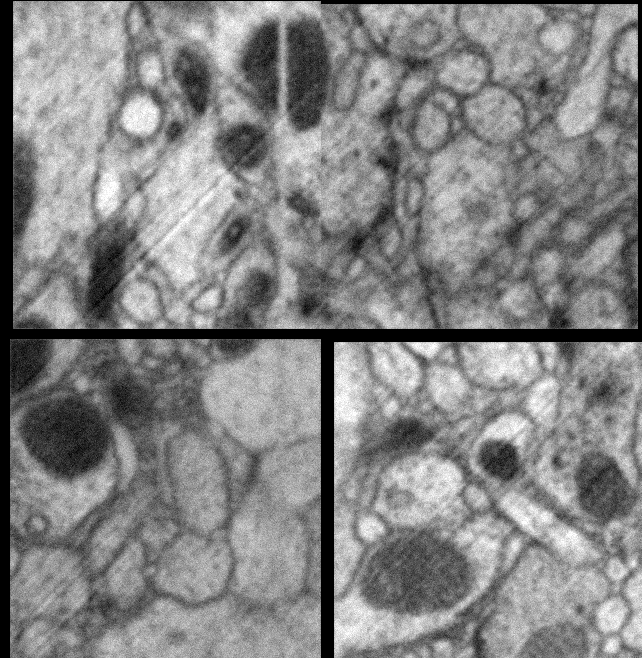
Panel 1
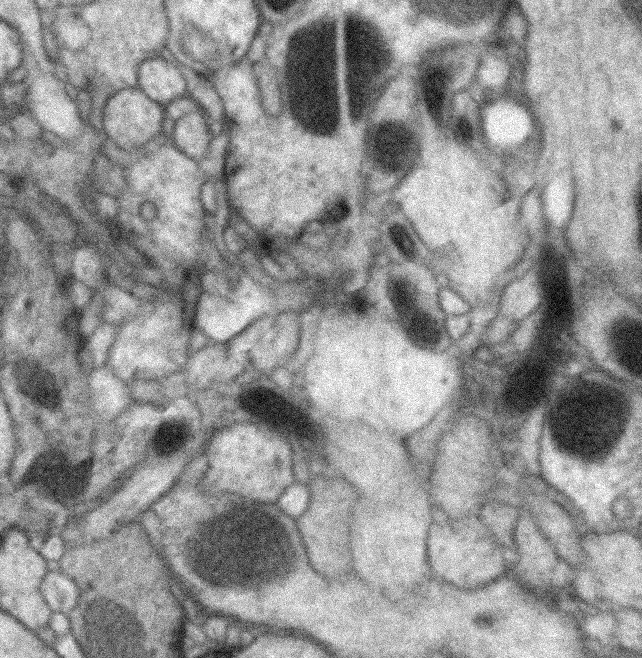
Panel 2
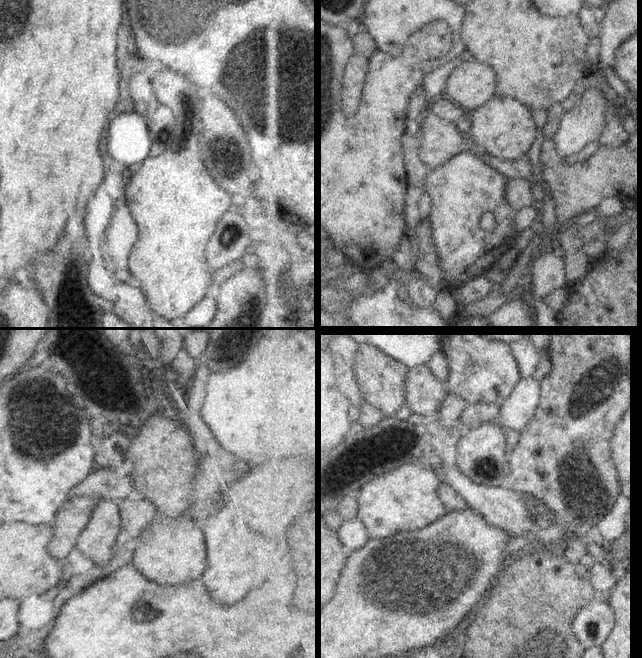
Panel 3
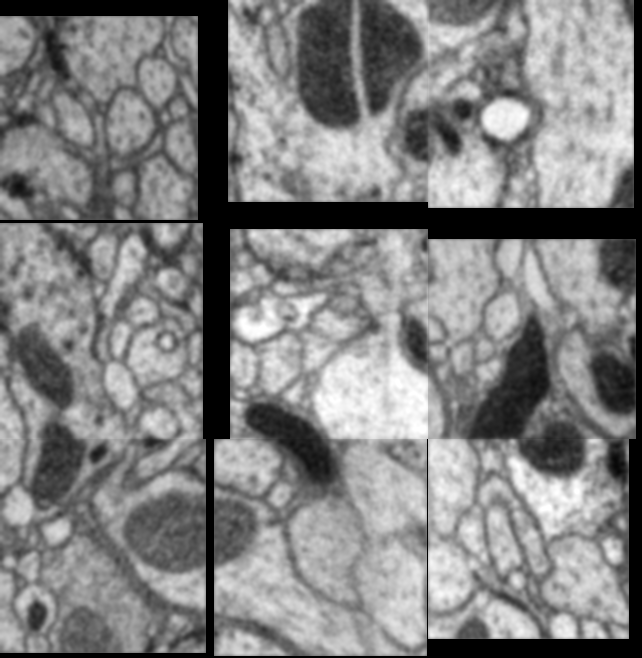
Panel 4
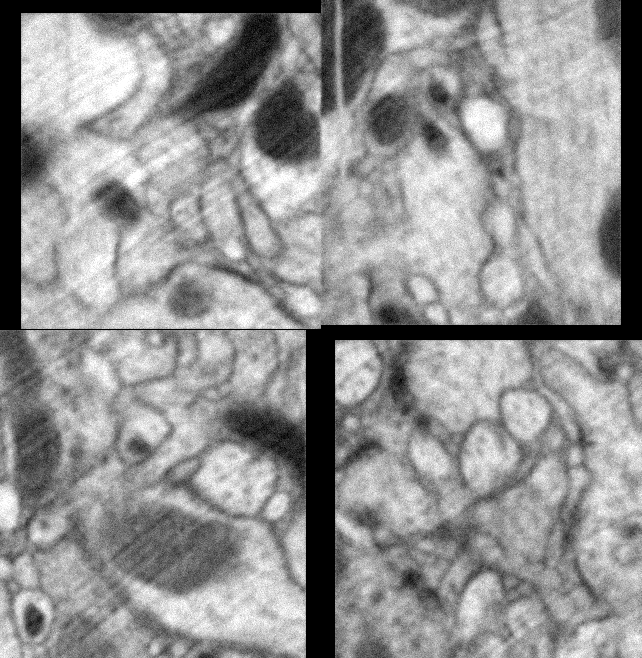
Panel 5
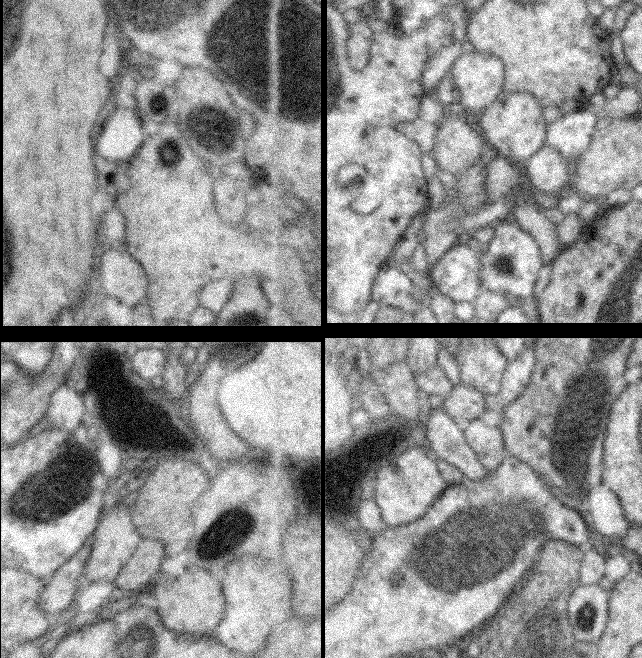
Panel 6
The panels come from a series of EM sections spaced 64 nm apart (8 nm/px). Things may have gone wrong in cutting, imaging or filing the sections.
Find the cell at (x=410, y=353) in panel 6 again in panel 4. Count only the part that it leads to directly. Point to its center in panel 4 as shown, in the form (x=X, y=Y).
(x=242, y=369)

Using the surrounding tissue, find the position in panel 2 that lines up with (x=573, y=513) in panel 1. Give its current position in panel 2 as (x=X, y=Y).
(x=95, y=495)

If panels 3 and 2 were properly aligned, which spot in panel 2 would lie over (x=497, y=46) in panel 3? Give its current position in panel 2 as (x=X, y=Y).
(x=137, y=41)

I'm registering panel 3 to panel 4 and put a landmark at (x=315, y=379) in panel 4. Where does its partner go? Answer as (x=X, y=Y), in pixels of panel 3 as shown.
(x=343, y=398)

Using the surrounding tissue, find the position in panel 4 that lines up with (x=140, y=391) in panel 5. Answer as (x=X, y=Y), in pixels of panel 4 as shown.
(x=155, y=394)

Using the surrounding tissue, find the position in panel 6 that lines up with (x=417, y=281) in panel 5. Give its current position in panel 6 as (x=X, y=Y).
(x=217, y=286)

